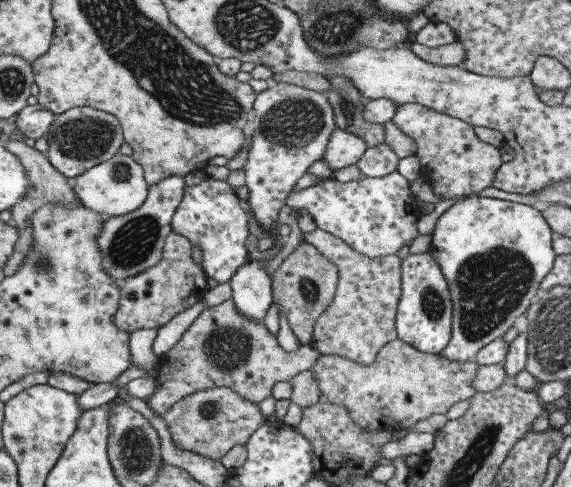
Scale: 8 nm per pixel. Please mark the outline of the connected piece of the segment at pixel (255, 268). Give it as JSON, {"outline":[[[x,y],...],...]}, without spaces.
{"outline":[[[249,259],[229,278],[235,309],[250,320],[262,321],[271,304],[271,278],[264,269],[267,261]]]}

